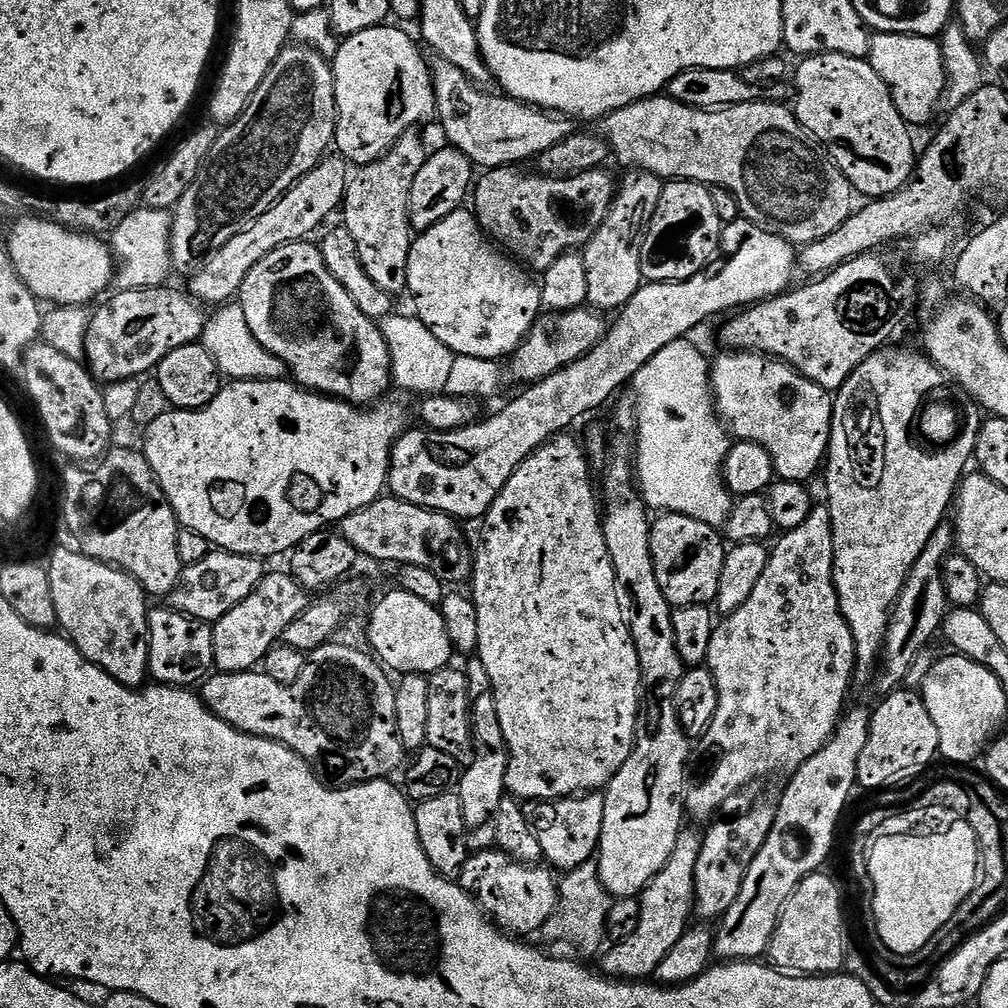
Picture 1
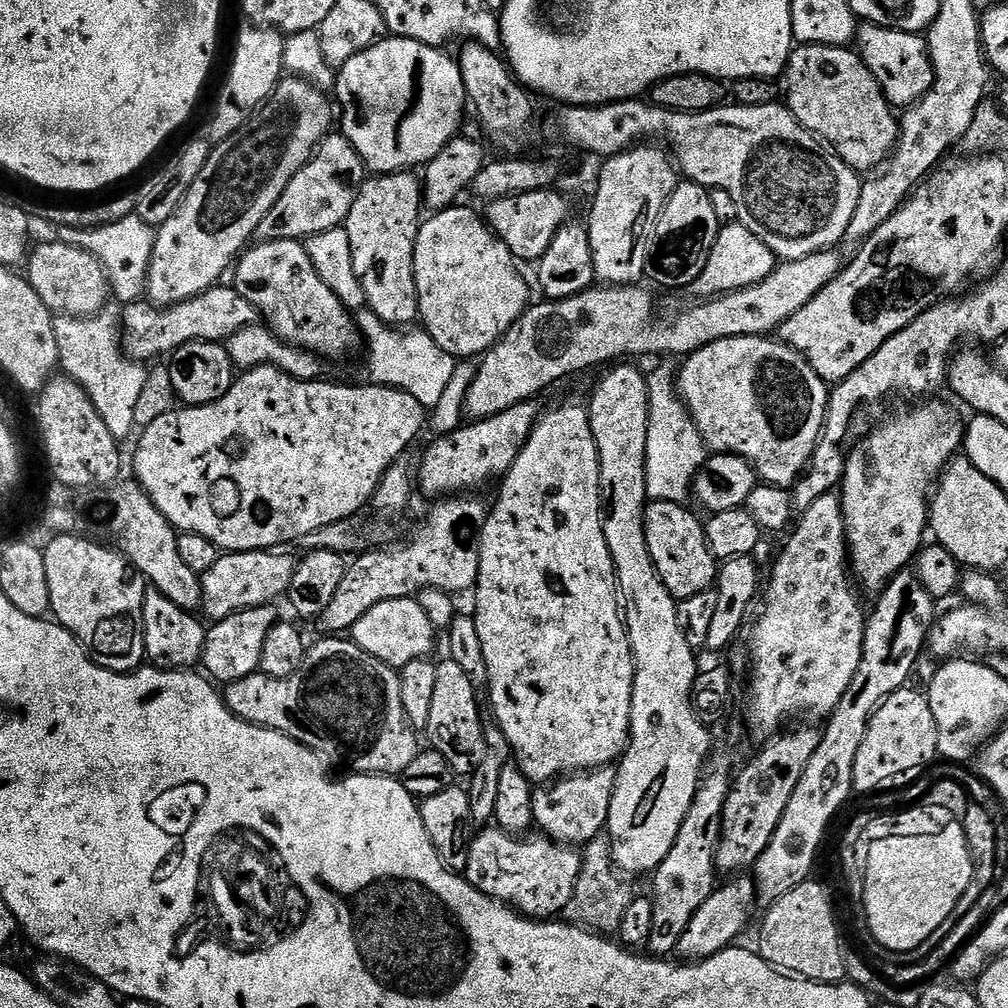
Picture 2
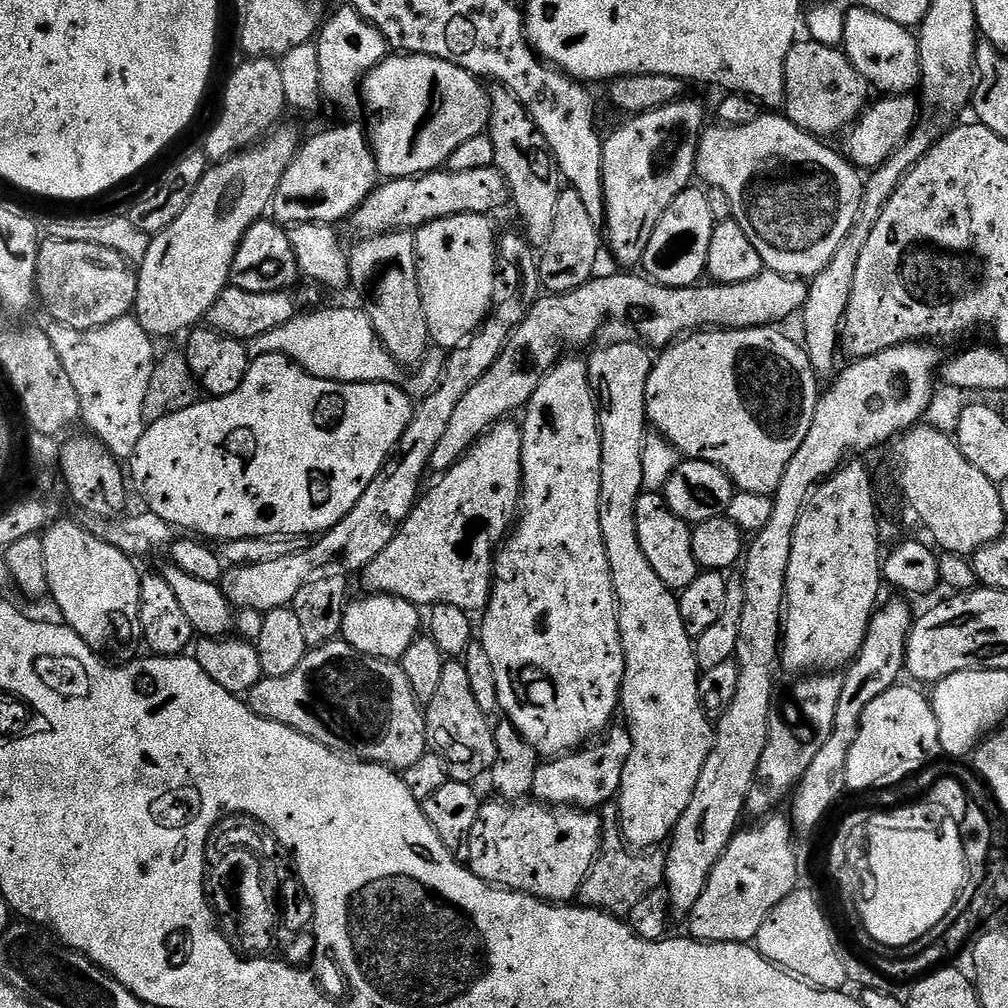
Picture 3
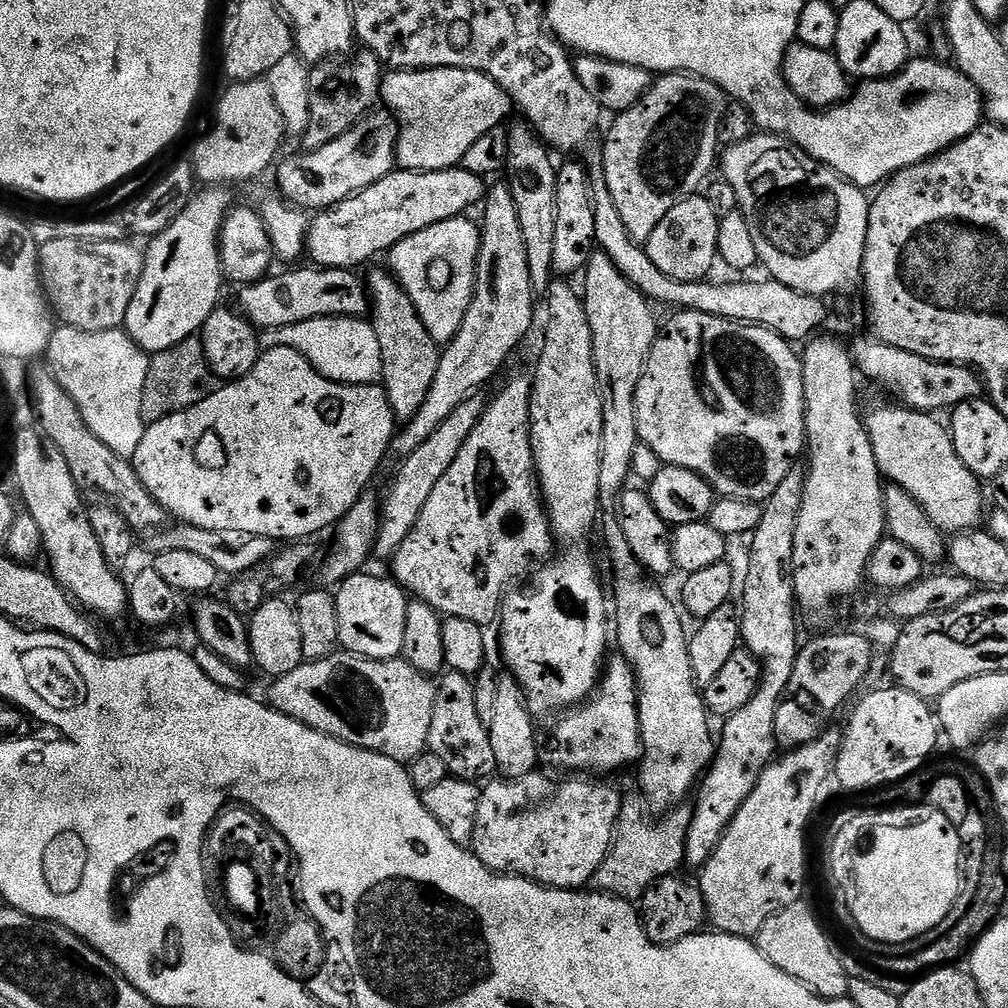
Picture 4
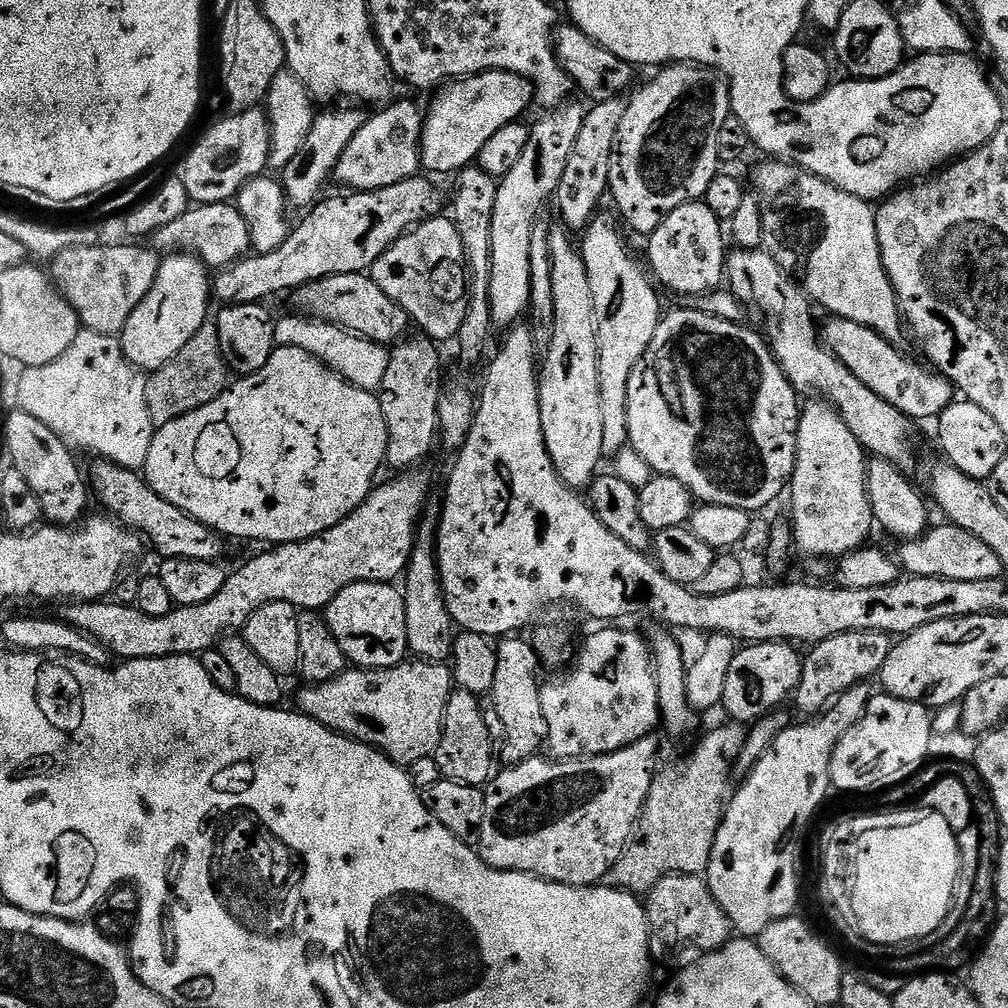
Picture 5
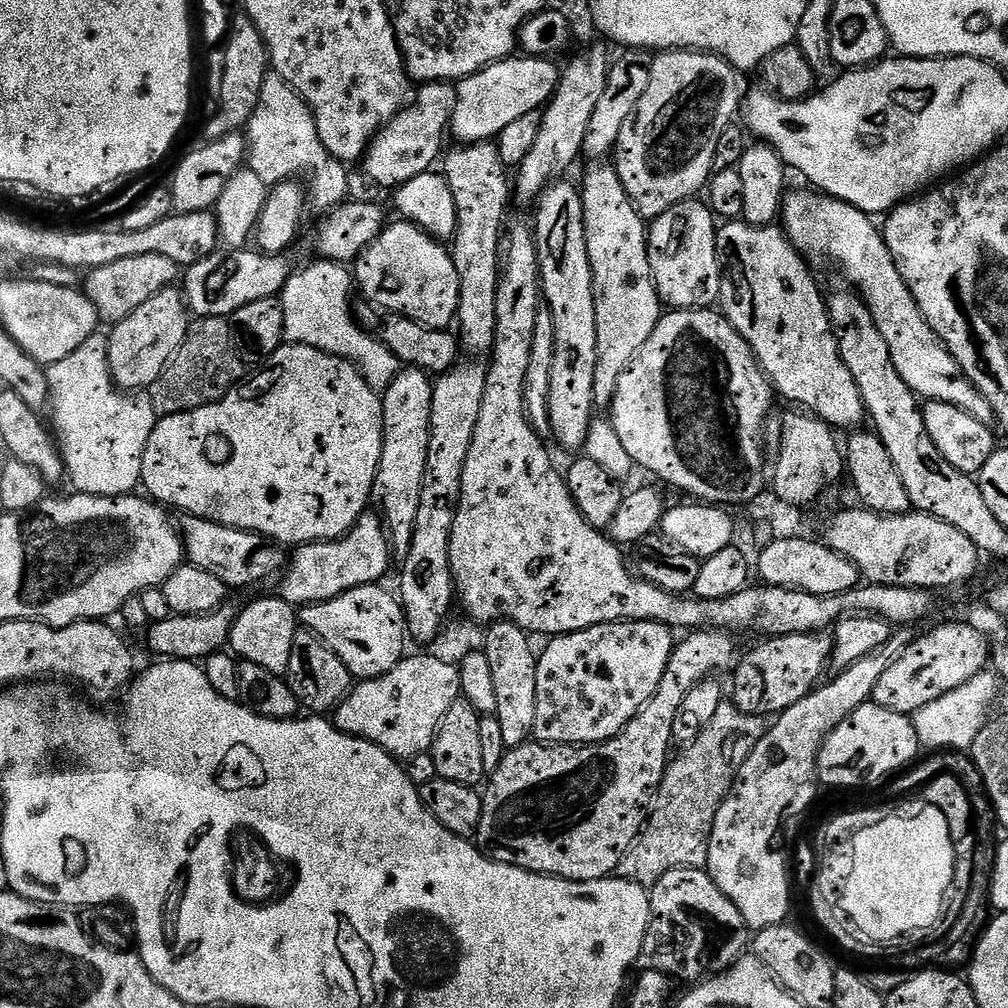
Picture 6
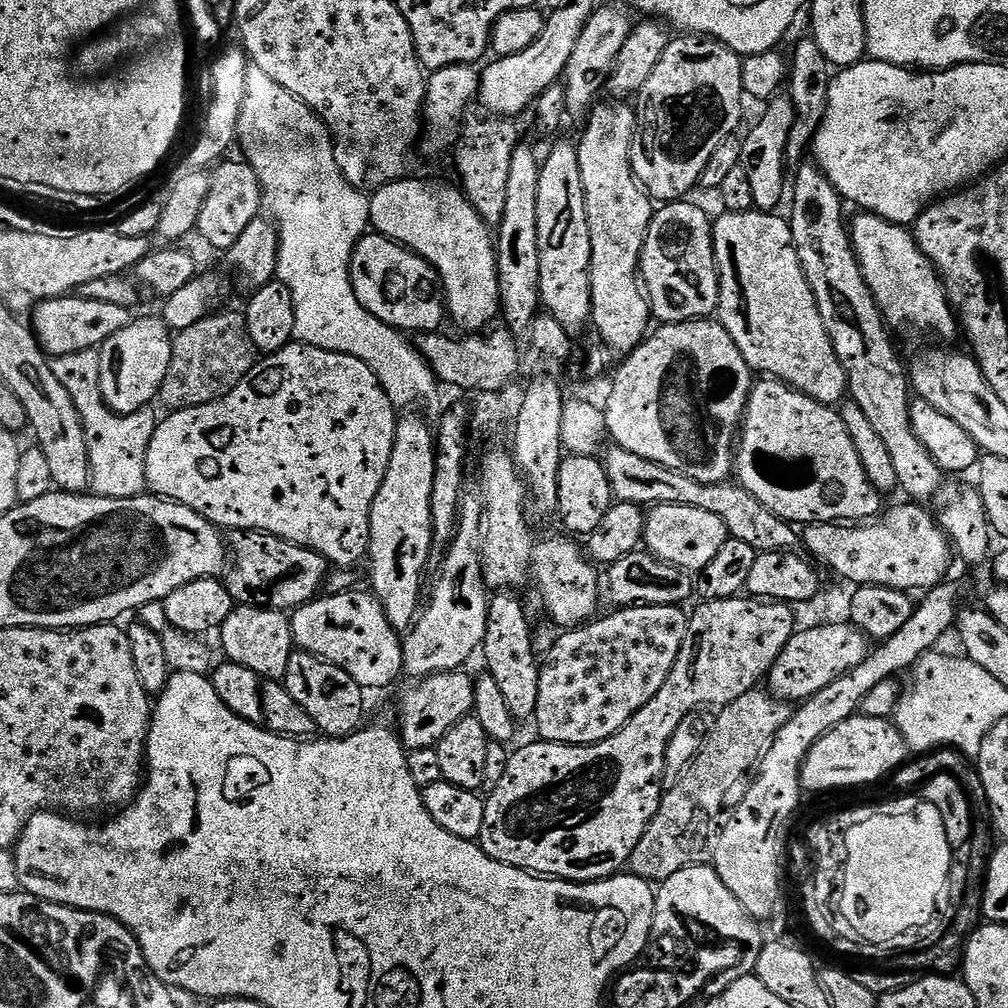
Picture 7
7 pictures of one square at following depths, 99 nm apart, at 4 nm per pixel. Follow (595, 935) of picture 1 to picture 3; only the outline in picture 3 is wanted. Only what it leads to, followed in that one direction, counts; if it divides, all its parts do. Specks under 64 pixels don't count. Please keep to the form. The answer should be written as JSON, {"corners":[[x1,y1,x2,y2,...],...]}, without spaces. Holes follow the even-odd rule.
{"corners":[[613,802,602,809,602,831,600,834,600,854,596,864,580,887,579,903,585,908,597,908,599,912,608,912,611,916,627,918,630,910,638,906,641,898,646,898,650,890,664,888,667,855,660,850,633,850,624,838,620,828,620,806]]}

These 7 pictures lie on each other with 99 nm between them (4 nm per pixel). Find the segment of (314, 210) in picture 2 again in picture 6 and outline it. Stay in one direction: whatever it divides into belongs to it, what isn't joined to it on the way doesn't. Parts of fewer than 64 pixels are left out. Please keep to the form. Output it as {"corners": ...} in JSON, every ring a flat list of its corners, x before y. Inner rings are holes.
{"corners":[[433,82,420,84,418,90,420,93,417,96,415,93,411,103,378,133,364,153,362,167,365,174,374,183,390,190,397,190,404,183,429,171,433,167,432,163,436,159,437,163,445,151,444,136,446,140,456,109,455,87,448,82]]}

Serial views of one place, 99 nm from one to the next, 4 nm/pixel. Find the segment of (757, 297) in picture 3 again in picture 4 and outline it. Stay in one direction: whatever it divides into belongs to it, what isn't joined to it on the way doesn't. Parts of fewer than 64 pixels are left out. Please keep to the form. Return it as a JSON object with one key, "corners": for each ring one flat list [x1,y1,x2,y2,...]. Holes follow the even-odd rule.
{"corners":[[480,398,462,402,462,406,458,406,458,410,454,410,454,414,450,414,450,418,446,418,446,422,442,422,442,426,438,426,438,430,434,430,434,434,430,434,430,438,418,450,414,450,414,454,403,457,401,464,404,465,397,470,396,477,388,488,388,497,385,495,382,500,380,534,376,539,377,557,395,556,396,551,406,542,426,502,429,501,430,494,434,494,434,486,438,486,442,474,446,474,446,470,450,470,450,466,454,463,454,458,458,458,458,450,462,450,474,426,478,426,485,407,485,401,483,399,480,401]]}

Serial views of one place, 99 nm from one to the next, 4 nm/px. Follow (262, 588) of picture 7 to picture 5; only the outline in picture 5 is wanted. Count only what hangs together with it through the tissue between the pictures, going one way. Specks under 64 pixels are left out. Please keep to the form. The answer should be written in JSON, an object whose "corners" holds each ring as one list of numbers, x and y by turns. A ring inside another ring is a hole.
{"corners":[[97,459,95,463,92,476,90,472,91,495,100,499,101,506,105,508,101,509,105,513,111,514,125,528,143,537,147,543,149,540,156,547,157,557,165,560,190,558,198,562,220,562,225,559,225,537,210,526,198,522,190,514,178,510,174,502,166,502,166,498,159,496,139,471,111,464,109,460]]}

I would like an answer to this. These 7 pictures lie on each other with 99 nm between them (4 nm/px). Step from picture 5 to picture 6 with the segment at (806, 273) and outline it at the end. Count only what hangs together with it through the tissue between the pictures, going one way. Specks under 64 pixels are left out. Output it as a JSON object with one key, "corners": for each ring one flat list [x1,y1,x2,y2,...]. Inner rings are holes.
{"corners":[[816,190,807,191,789,191,784,197,782,231,788,241,795,246,801,256,809,261,815,262,825,256,826,259,833,260,840,267,841,274,853,284,849,285,870,310,874,322,878,326,878,334,882,334,882,338,886,338,886,346,890,350,894,370,898,370,902,382,906,382,906,386,911,392,916,393,921,401,946,402,950,406,956,406,958,410,964,410,978,422,991,425,994,417,990,402,967,380,961,372,958,362,954,362,950,350,946,350,946,346,938,338,938,334,934,334,934,330,930,330,930,322,926,322,922,310,918,310,918,302,914,302,914,294,910,294,902,274,898,274,898,266,894,266,894,258,886,246,883,231,877,225,876,228,872,225,873,217,869,213,850,206,845,200,836,200,833,196,821,194]]}

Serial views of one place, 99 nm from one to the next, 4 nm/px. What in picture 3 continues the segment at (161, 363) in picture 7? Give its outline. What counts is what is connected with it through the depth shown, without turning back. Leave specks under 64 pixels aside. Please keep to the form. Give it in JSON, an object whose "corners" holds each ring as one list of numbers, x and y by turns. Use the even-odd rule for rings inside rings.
{"corners":[[284,127,273,128,256,143,213,163,202,182,198,182,198,190,194,190,190,202,186,202,186,210,182,210,182,214,174,218,165,232,157,232,151,237,146,254,138,264,134,309,137,322,148,331,149,336,176,336,179,332,184,334,195,329,207,317,222,290,229,287,234,254,246,230,257,220,265,219,266,213,271,209,274,194,282,182,282,174,286,174,290,162,300,151,302,136,294,129]]}

